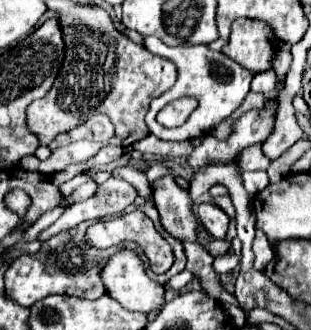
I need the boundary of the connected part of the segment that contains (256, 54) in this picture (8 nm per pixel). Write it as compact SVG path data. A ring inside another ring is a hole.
M237 19L233 21L231 35L227 45L221 49L229 59L237 61L245 69L259 73L265 69L271 69L271 57L273 57L273 47L267 39L271 29L253 19Z

